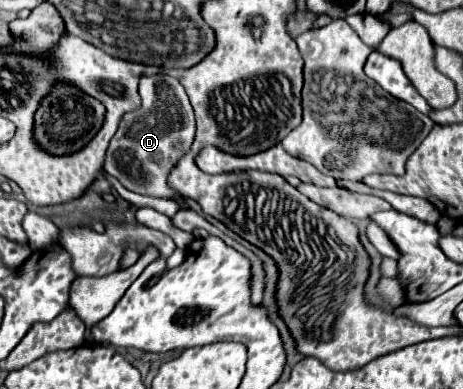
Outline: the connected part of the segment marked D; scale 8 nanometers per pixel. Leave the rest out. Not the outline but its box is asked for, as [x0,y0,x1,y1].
[105,74,195,198]

